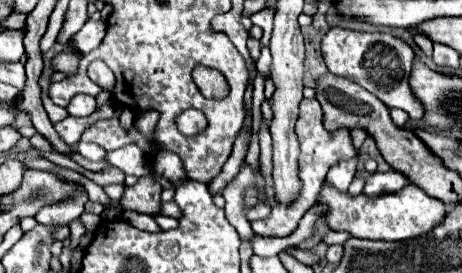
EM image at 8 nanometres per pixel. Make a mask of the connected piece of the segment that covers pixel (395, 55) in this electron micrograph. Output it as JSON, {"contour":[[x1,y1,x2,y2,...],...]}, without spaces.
{"contour":[[333,26,321,40,321,52,331,74,349,78,351,82,363,86,365,90,375,94,387,108,401,108,409,102,409,98,415,100,407,84,413,64,413,50,393,34,359,32]]}

